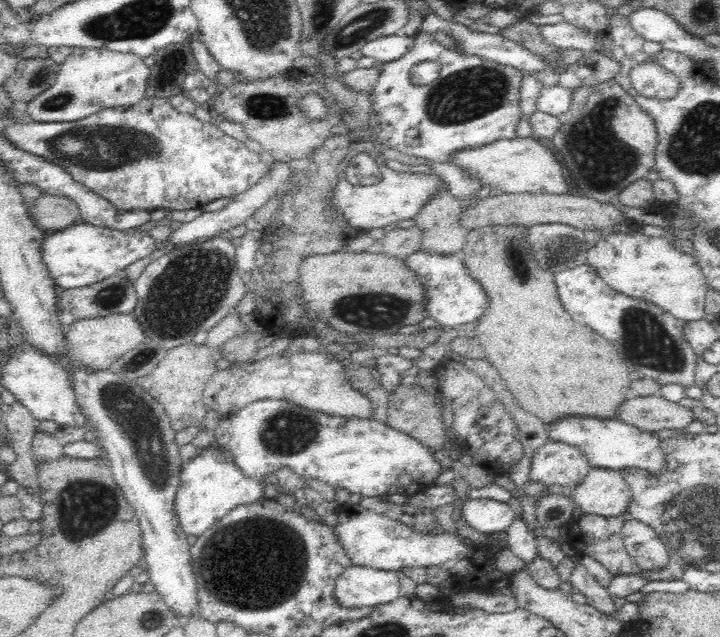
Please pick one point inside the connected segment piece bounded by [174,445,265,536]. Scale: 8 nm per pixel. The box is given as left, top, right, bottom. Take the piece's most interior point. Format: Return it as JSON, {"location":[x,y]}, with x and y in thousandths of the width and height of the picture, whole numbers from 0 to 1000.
{"location":[293,761]}

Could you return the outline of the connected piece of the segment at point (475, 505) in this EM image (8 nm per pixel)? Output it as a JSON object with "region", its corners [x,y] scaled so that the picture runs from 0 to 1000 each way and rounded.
{"region":[[[649,782],[640,810],[650,826],[675,840],[703,834],[715,815],[714,801],[704,790],[676,782]]]}

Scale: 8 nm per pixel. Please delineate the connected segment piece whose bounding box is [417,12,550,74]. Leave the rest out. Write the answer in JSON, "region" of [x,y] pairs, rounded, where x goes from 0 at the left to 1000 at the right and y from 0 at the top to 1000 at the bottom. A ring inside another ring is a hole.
{"region":[[[604,20],[592,22],[588,25],[585,41],[579,50],[593,50],[594,53],[603,53],[604,50],[619,50],[622,57],[626,57],[635,69],[650,85],[660,85],[667,88],[667,91],[674,91],[682,97],[690,100],[700,100],[700,104],[708,104],[710,107],[717,107],[725,111],[728,116],[740,116],[742,113],[753,113],[763,107],[764,99],[756,94],[751,88],[746,85],[739,85],[735,78],[731,78],[724,69],[718,66],[706,63],[700,60],[696,53],[688,52],[674,52],[671,47],[667,50],[653,47],[653,44],[646,39],[622,33],[607,25]]]}

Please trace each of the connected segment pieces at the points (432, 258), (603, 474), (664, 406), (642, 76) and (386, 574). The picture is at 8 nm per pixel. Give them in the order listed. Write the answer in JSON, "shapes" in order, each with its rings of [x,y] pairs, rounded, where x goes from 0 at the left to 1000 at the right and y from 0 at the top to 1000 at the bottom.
{"shapes":[[[[582,392],[564,402],[561,413],[583,432],[589,444],[589,468],[592,468],[592,476],[586,474],[586,479],[607,507],[633,515],[633,510],[650,509],[650,502],[664,502],[678,487],[678,463],[667,451],[667,444],[650,432],[640,400],[617,402]]],[[[822,733],[792,785],[803,807],[854,813],[872,801],[876,776],[861,739]]],[[[919,622],[881,623],[860,639],[857,658],[883,669],[889,677],[911,681],[922,673],[953,673],[969,651],[964,645]]],[[[907,94],[885,102],[874,126],[886,149],[919,157],[935,154],[947,135],[944,126]]],[[[485,889],[469,904],[464,937],[481,954],[535,950],[556,939],[556,914],[550,896]]]]}

